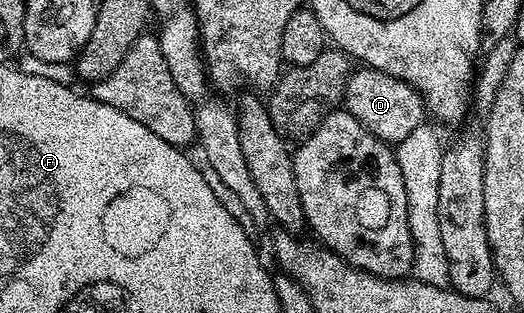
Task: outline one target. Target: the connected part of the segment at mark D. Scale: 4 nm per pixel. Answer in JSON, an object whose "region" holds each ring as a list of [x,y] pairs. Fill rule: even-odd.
{"region":[[[358,68],[345,79],[346,102],[344,108],[372,136],[376,136],[387,144],[396,144],[404,140],[416,127],[423,125],[428,111],[422,104],[422,99],[416,90],[396,76],[388,76],[383,70]],[[362,69],[362,70],[358,70]]]}

